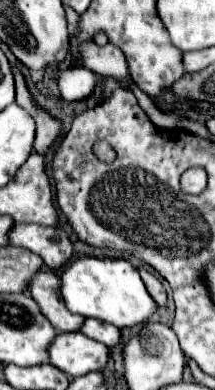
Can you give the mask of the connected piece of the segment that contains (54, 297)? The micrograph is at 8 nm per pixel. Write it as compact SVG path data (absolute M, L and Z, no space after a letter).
M37 271L27 285L27 293L37 301L41 313L49 323L59 331L77 331L83 323L83 317L77 317L67 311L59 293L59 279L51 271Z

